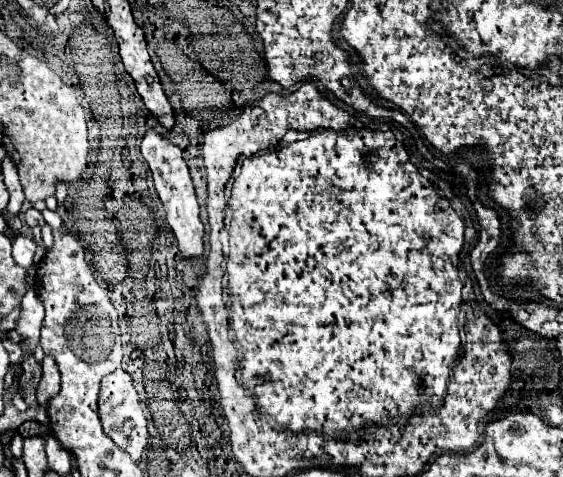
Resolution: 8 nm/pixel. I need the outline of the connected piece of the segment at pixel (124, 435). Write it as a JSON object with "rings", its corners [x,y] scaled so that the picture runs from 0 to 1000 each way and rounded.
{"rings":[[[208,774],[197,786],[183,790],[176,824],[176,878],[183,887],[183,904],[208,929],[208,937],[226,945],[236,966],[250,966],[250,954],[265,933],[265,899],[261,899],[261,874],[247,845],[243,816],[236,811],[236,795],[226,778]]]}

